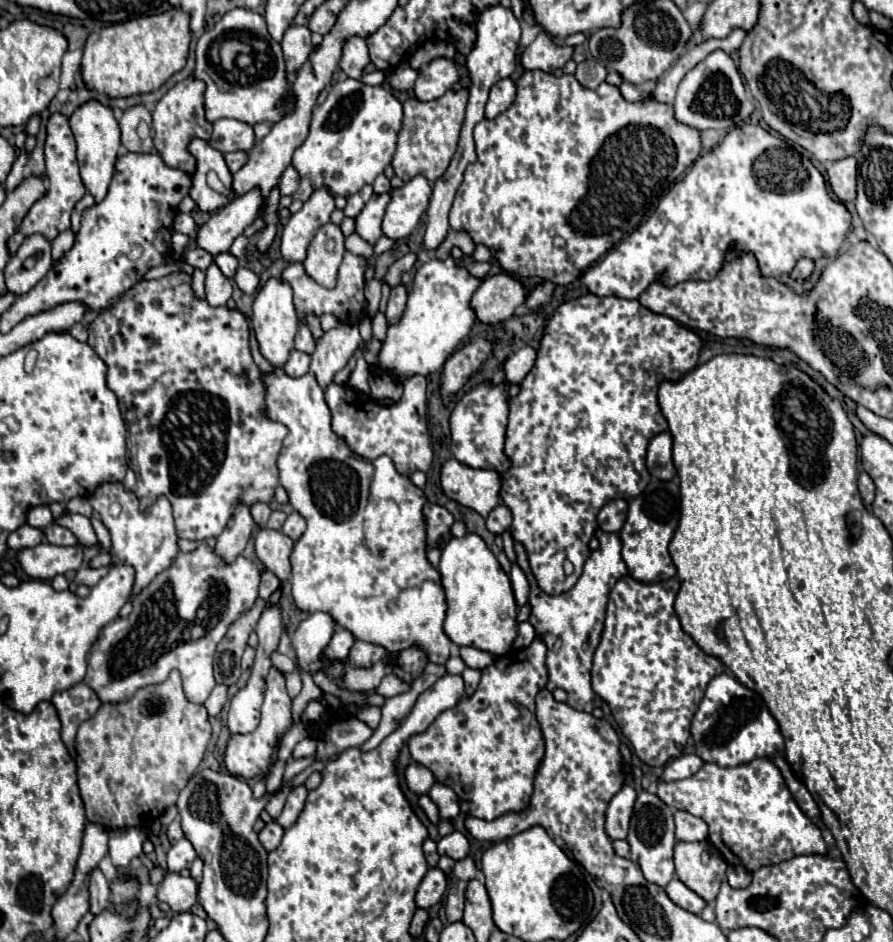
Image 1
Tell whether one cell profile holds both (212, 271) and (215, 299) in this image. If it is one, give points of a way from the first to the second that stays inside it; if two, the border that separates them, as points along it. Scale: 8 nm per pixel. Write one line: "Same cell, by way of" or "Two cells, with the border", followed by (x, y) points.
Same cell, by way of (214, 285)

